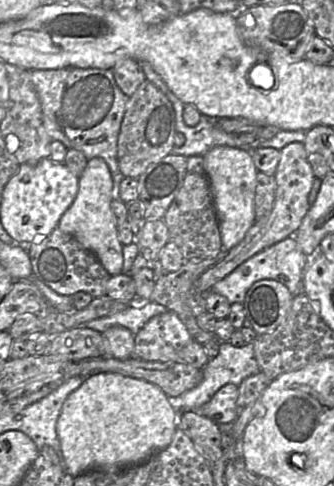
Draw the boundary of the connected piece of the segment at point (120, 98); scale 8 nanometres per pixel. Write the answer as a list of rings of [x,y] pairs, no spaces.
[[[67,67],[60,69],[37,69],[30,71],[30,80],[35,88],[43,113],[43,124],[52,140],[62,142],[68,149],[81,151],[87,160],[100,157],[108,165],[112,179],[113,199],[119,199],[119,186],[124,179],[117,160],[117,141],[121,122],[129,97],[115,82],[112,69]]]

